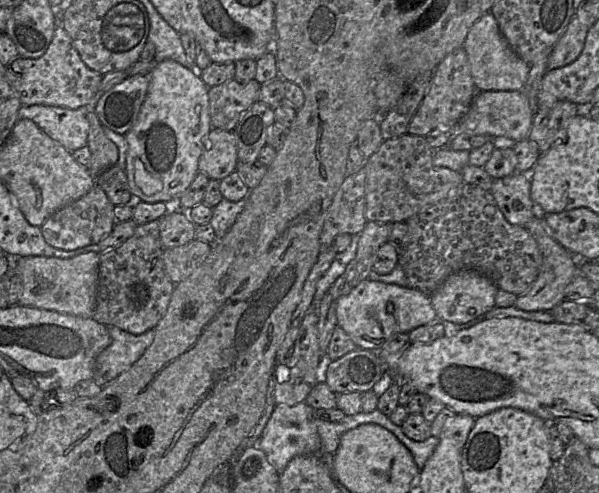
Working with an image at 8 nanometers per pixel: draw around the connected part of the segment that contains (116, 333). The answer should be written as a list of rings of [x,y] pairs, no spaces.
[[[107,326],[111,344],[96,358],[93,379],[100,387],[105,386],[130,368],[152,344],[155,331],[150,329],[134,335],[115,326]]]

